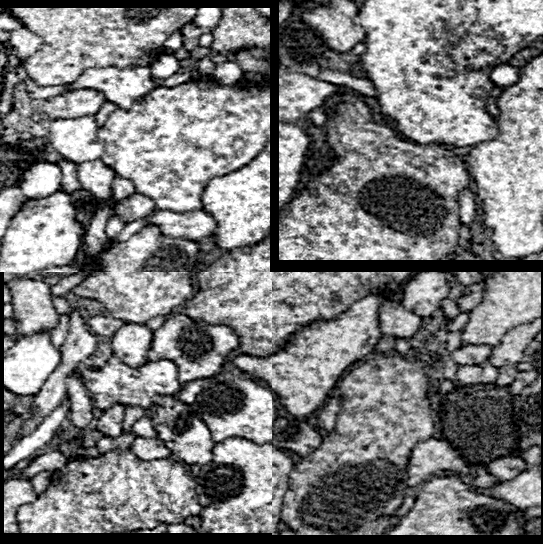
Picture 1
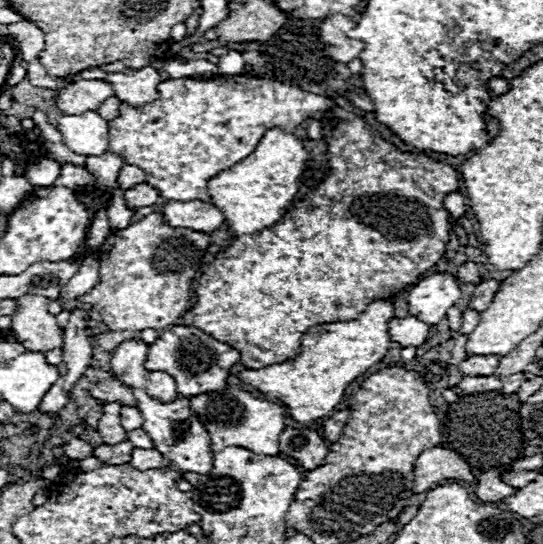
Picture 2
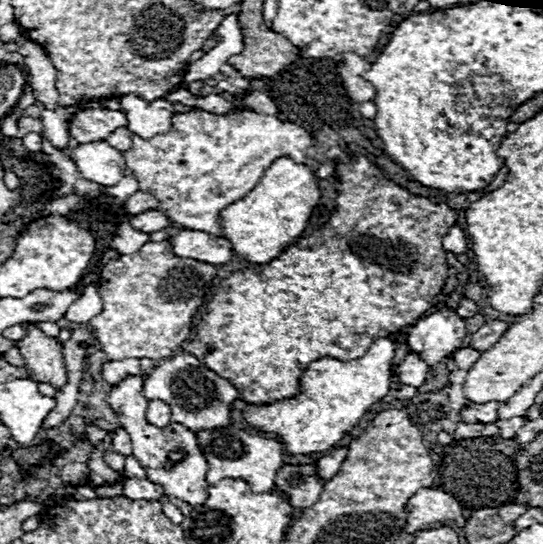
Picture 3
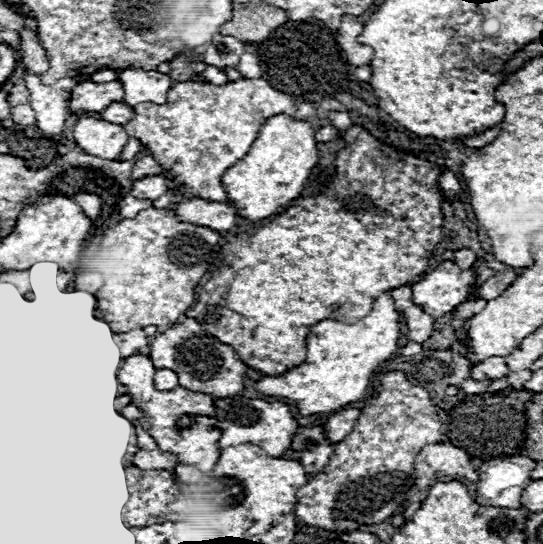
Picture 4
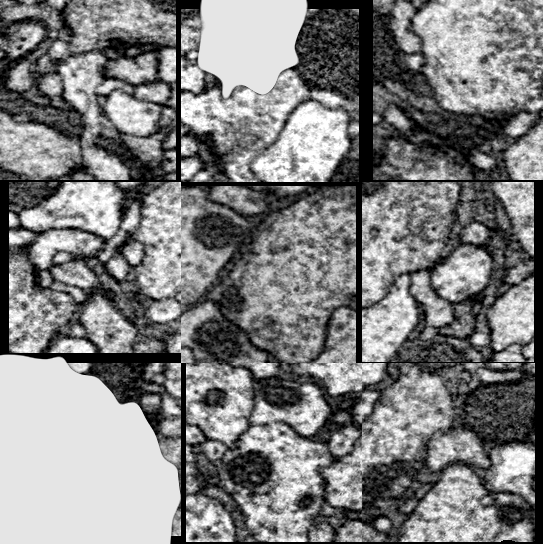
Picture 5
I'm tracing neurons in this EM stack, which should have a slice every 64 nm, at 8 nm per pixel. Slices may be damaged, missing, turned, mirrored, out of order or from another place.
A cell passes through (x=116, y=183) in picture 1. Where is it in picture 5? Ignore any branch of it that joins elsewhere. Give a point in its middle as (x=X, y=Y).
(x=186, y=147)

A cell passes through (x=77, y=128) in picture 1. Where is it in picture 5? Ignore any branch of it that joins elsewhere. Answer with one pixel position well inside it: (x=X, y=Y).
(x=129, y=115)

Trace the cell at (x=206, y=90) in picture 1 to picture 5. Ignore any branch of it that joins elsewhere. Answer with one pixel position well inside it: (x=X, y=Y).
(x=240, y=116)

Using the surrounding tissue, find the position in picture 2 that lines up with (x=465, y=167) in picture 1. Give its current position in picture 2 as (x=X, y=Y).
(x=458, y=179)

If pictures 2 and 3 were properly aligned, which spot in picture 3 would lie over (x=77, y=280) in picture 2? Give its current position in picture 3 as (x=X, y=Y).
(x=77, y=307)

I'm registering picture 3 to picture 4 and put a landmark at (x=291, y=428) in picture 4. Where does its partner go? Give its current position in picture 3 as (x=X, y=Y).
(x=284, y=464)

